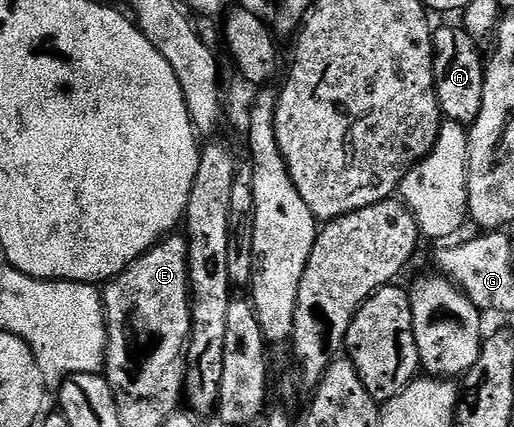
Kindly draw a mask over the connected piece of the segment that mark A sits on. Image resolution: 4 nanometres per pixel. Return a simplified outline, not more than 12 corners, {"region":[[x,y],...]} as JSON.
{"region":[[464,26],[434,31],[442,117],[468,126],[483,110],[486,61]]}

